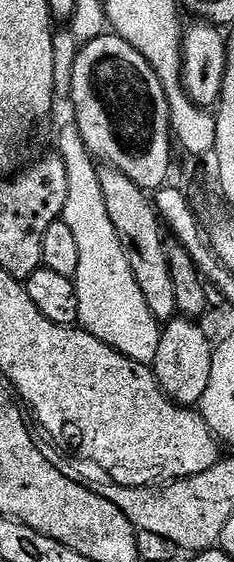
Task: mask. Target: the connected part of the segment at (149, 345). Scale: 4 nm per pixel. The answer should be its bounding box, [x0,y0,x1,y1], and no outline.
[53,109,161,366]

